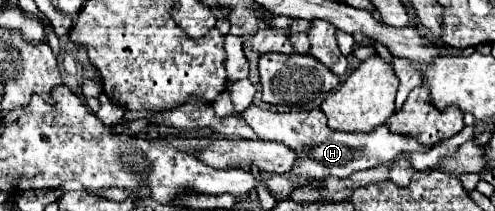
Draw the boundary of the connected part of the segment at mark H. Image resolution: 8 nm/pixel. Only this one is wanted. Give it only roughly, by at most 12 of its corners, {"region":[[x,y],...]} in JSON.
{"region":[[248,107],[264,141],[298,151],[292,175],[350,177],[424,153],[386,125],[332,131],[320,109],[274,113]]}

